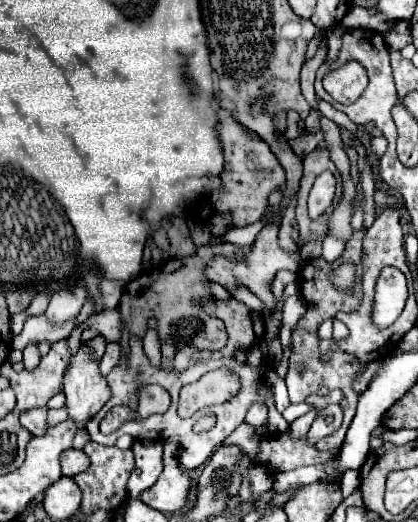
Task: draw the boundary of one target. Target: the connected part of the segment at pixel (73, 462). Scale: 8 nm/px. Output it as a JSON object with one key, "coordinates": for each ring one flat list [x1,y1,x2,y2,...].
{"coordinates":[[67,449,61,455,61,469,63,469,63,475,67,475,67,477,73,477,73,475,85,471,87,467,89,467,89,457,79,449]]}

